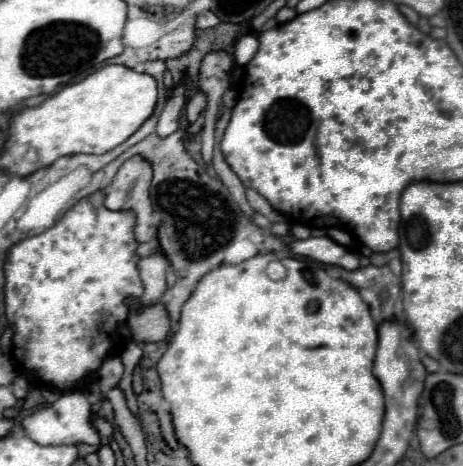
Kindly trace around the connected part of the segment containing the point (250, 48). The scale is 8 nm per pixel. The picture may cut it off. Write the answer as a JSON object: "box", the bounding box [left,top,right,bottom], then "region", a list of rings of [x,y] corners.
{"box":[234,34,258,66],"region":[[[244,34],[240,36],[236,42],[234,42],[234,62],[236,66],[246,66],[248,60],[252,60],[252,56],[256,54],[256,48],[258,48],[258,40],[250,34]]]}

